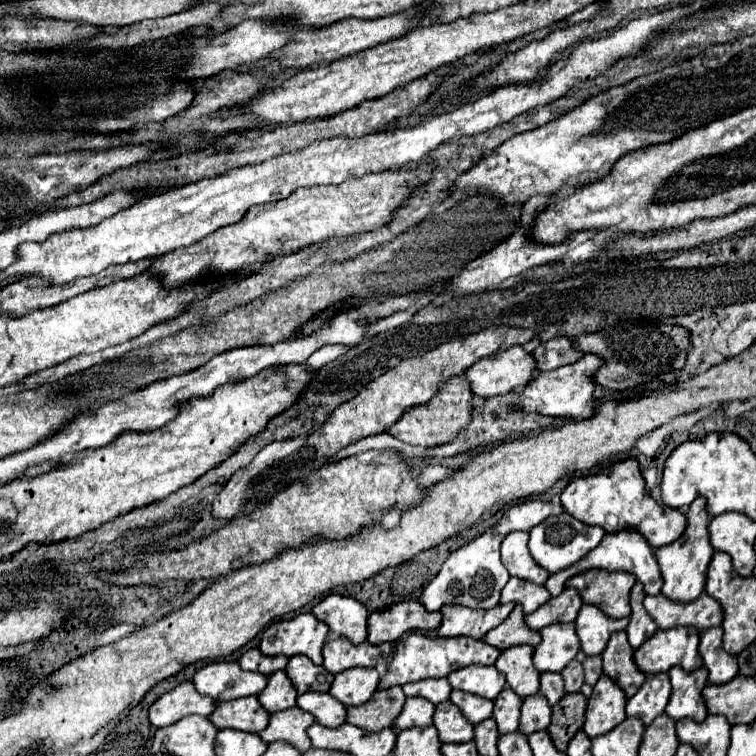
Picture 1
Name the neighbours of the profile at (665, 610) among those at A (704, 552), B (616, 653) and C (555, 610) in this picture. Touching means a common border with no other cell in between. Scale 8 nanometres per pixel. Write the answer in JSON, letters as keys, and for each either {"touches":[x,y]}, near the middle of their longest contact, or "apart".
{"A":{"touches":[681,601]},"B":"apart","C":"apart"}

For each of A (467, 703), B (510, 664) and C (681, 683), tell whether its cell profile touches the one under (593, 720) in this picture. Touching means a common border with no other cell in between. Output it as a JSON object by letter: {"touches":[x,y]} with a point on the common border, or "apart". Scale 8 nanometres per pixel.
{"A":"apart","B":"apart","C":"apart"}

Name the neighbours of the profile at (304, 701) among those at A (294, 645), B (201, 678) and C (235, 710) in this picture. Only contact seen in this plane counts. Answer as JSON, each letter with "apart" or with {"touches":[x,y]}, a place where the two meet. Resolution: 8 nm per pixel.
{"A":"apart","B":"apart","C":"apart"}

